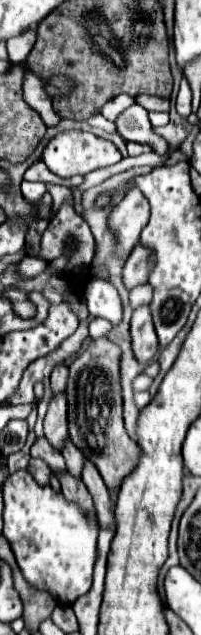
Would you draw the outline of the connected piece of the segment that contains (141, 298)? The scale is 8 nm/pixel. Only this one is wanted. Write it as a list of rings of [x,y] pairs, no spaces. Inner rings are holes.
[[[149,283],[137,285],[131,291],[131,305],[139,307],[139,305],[145,305],[145,303],[151,303],[151,297],[153,297],[153,287]]]

